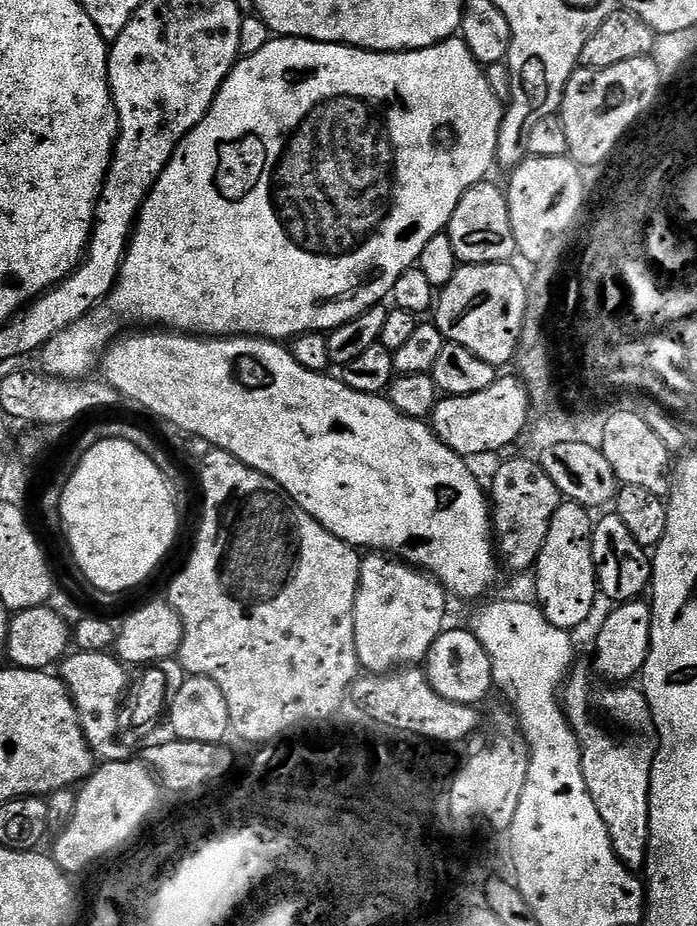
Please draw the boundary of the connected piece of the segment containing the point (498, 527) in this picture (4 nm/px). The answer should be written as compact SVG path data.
M535 459L503 461L490 489L490 507L494 547L507 571L508 568L512 572L524 572L527 568L529 571L535 565L542 542L546 542L546 533L550 531L550 518L554 518L554 510L558 510L560 503L558 486L550 482L550 474Z

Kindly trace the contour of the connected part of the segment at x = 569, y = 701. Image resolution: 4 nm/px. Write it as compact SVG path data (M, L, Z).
M576 666L569 672L562 689L562 707L580 743L586 790L590 790L590 798L606 823L615 856L625 868L638 872L648 857L650 778L658 747L656 723L639 687L605 686L588 668Z

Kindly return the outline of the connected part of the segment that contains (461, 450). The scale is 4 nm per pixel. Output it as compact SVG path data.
M501 375L493 384L486 386L486 390L478 390L478 394L444 396L432 411L430 427L438 439L459 456L486 451L503 453L504 448L515 445L529 430L533 412L528 385L515 375Z

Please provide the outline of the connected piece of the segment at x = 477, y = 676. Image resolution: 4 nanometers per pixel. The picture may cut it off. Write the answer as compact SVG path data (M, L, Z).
M467 627L451 628L441 632L434 646L428 651L426 657L428 684L437 694L449 699L450 702L479 705L479 700L486 699L488 691L493 691L494 688L490 658L482 642L478 642L475 632Z

